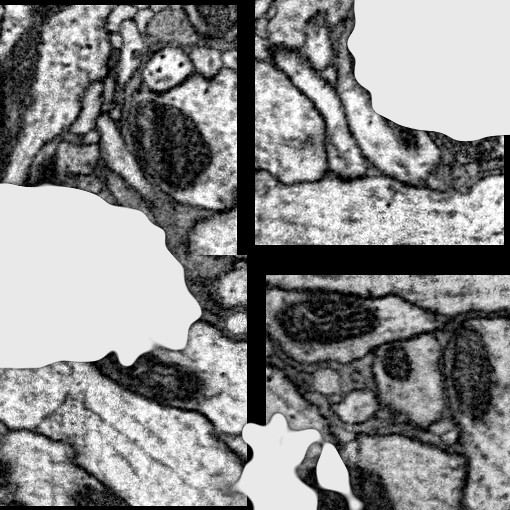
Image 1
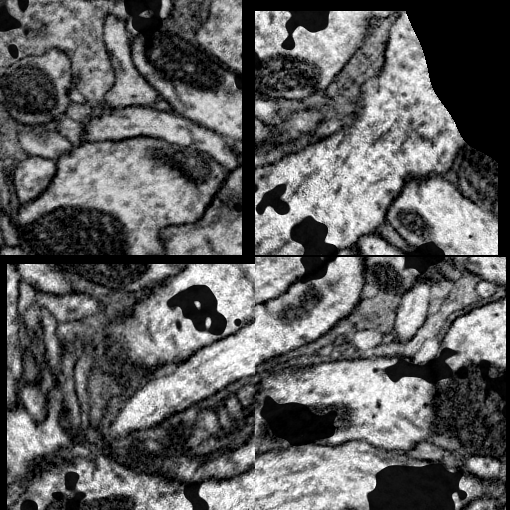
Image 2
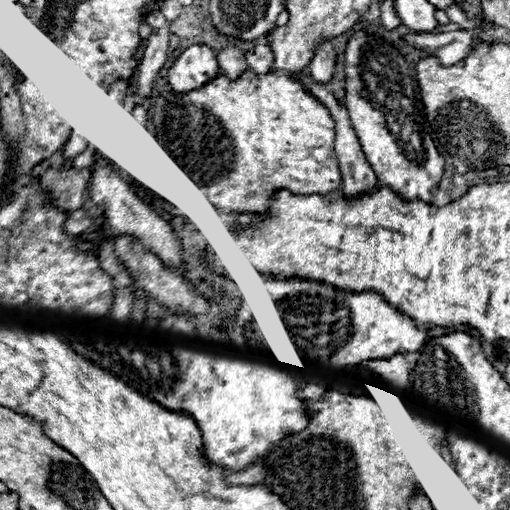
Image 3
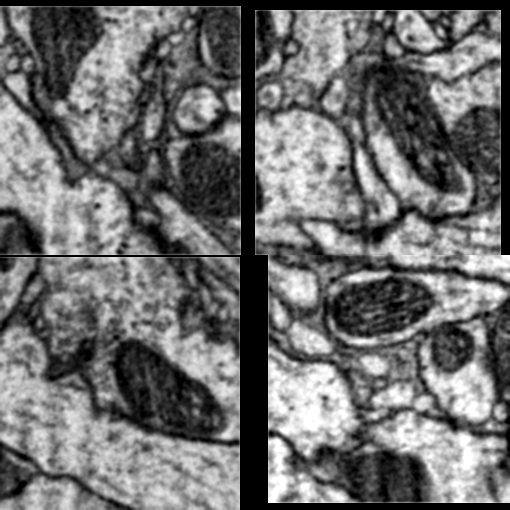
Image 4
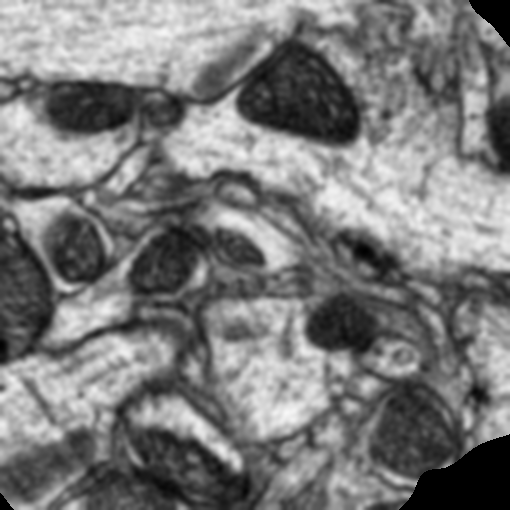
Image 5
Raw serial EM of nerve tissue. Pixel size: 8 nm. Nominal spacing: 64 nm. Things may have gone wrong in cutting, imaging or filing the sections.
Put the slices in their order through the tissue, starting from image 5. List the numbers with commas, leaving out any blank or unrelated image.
5, 4, 3, 1, 2

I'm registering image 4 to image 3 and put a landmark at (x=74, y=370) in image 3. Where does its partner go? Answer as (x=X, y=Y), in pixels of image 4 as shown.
(x=138, y=433)

